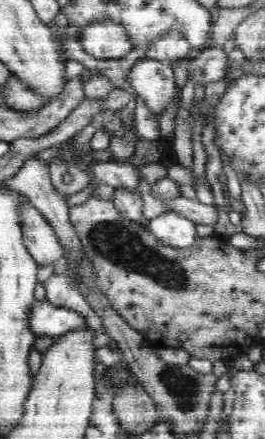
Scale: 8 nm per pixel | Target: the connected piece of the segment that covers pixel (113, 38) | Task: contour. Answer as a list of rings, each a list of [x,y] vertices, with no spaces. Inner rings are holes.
[[[112,20],[92,21],[85,27],[80,38],[82,49],[95,59],[119,59],[141,46],[132,43],[124,25]]]

